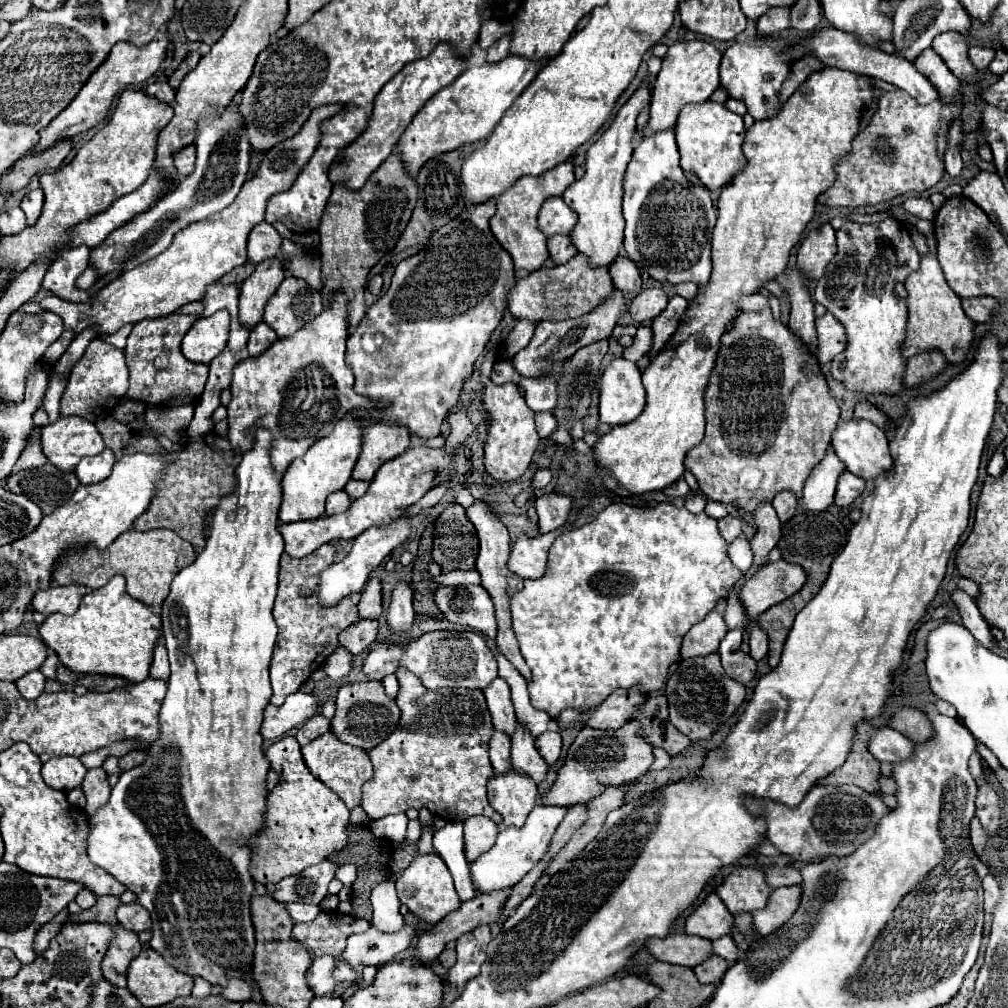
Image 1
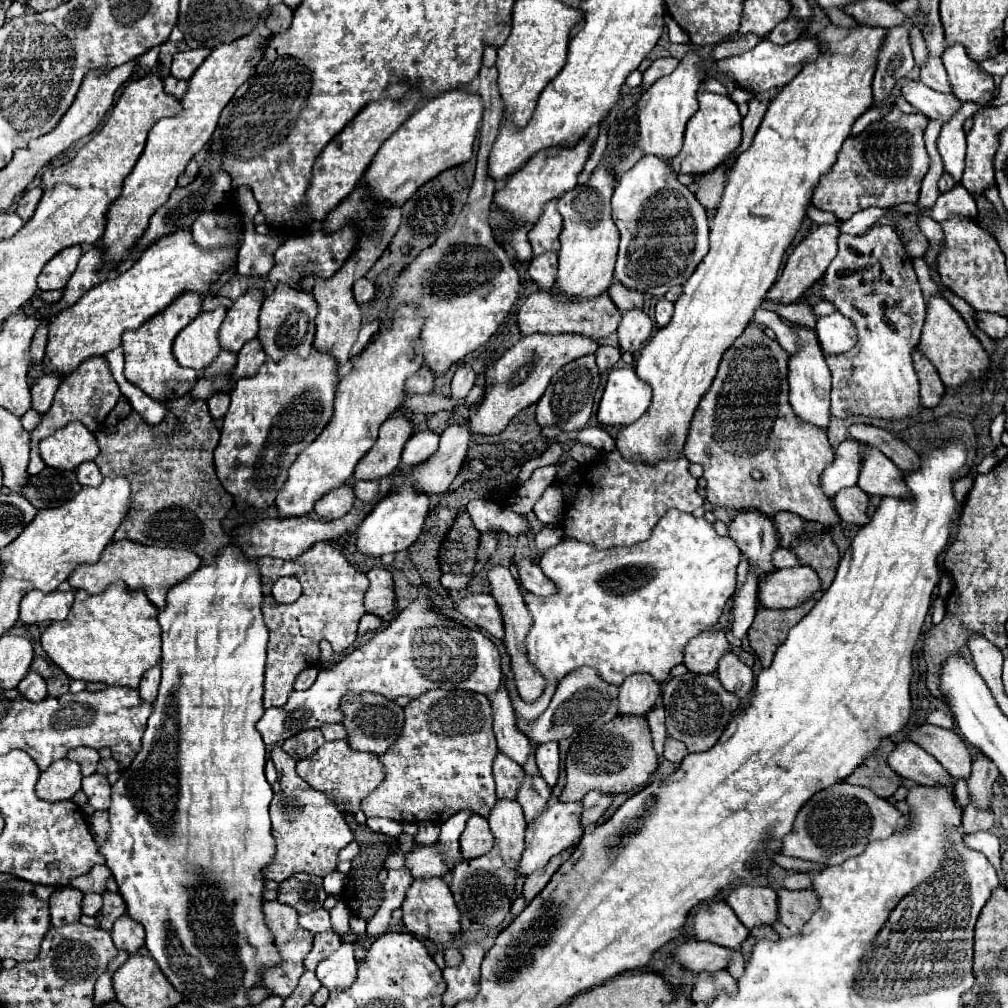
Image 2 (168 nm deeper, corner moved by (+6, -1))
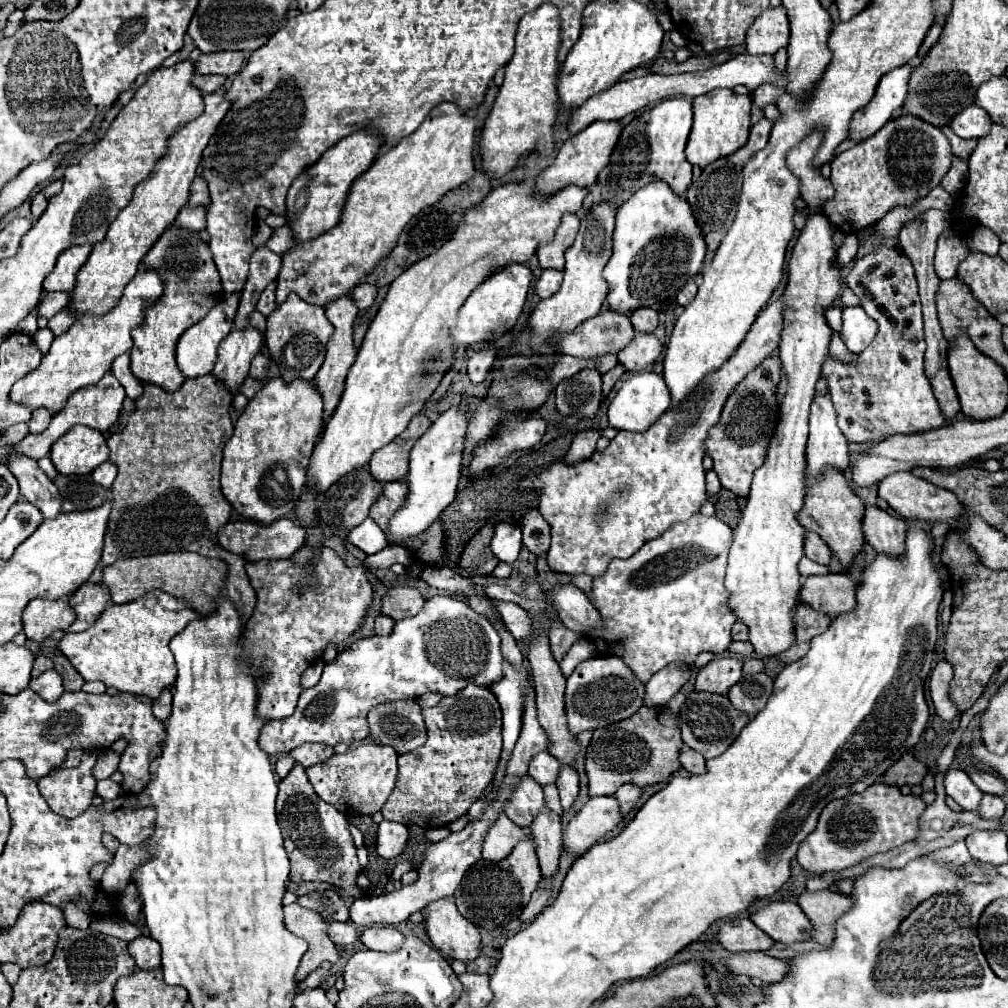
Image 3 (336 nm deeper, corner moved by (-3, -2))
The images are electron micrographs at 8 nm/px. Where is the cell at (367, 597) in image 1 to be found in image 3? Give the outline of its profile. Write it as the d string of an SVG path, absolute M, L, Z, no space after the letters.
M395 586L389 588L387 596L383 598L381 612L393 620L403 620L409 616L415 616L425 604L425 598L419 594L419 590L409 586Z

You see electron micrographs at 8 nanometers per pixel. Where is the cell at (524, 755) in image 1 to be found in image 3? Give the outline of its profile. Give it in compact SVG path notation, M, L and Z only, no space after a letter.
M545 806L545 810L541 810L541 814L531 824L531 834L535 838L535 852L541 864L541 872L545 878L553 878L559 868L559 856L563 852L561 818L549 806Z

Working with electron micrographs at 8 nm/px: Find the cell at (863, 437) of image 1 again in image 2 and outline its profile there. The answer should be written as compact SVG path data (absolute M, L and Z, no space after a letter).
M862 443L862 447L864 457L858 475L858 487L868 495L908 497L908 489L904 485L900 469L892 461L888 461L888 457L884 457L884 453L874 445Z

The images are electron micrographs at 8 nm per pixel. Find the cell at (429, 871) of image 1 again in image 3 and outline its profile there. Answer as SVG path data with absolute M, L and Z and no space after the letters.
M441 898L425 908L427 934L437 950L451 960L471 962L481 952L479 930L463 918L451 898Z

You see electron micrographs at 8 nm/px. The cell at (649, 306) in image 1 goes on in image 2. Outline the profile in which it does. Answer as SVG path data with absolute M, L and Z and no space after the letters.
M630 309L622 315L622 323L618 327L618 341L622 351L640 351L642 345L650 339L652 321L644 309Z

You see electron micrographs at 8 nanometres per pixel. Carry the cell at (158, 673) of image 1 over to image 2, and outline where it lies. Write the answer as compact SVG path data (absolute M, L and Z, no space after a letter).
M154 665L152 669L148 669L148 671L144 673L144 677L142 677L142 681L140 681L140 687L138 687L140 697L142 697L144 701L154 703L154 699L156 699L156 695L158 695L158 685L160 685L160 665Z

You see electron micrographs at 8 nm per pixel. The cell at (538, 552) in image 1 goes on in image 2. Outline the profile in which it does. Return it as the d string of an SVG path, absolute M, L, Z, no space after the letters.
M522 559L518 565L518 577L520 577L520 585L534 593L534 595L540 595L540 597L546 597L546 595L552 595L556 593L556 587L554 583L542 573L542 569L532 561L532 559Z

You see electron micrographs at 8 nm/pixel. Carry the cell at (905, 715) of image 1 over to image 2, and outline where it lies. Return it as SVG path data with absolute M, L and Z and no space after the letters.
M924 723L914 727L908 733L908 739L920 745L926 753L930 753L954 779L970 777L970 767L972 767L970 753L960 735L956 735L954 731Z

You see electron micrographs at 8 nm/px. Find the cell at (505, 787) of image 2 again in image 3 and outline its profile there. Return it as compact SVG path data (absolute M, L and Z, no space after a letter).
M523 778L513 790L511 800L505 804L505 814L521 828L529 828L539 810L545 808L543 788L533 778Z

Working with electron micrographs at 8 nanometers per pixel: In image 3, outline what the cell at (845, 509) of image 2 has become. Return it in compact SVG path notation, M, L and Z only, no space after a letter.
M865 508L863 532L867 544L871 544L875 552L891 556L905 554L907 522L903 518L893 518L881 508Z

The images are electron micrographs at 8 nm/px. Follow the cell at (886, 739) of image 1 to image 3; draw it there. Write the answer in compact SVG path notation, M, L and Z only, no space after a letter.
M951 768L945 774L945 790L947 790L947 796L951 796L963 810L969 810L969 812L979 810L983 792L973 784L971 778L967 778L965 772Z

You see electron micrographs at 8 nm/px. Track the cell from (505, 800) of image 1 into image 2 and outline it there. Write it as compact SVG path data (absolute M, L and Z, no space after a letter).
M498 799L488 815L488 823L494 833L494 847L482 857L460 861L452 871L450 889L464 921L480 921L488 927L496 927L510 911L510 897L518 879L514 867L520 859L520 853L524 851L526 819L516 799Z

